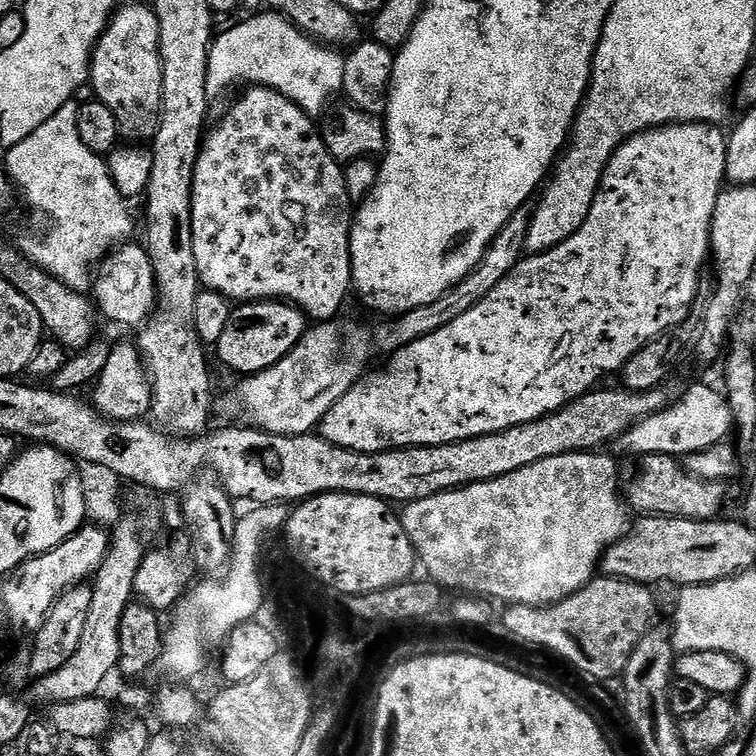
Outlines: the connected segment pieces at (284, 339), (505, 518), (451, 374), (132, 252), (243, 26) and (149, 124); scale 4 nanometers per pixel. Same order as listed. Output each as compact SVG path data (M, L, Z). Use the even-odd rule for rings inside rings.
M283 300L244 302L233 307L230 322L226 322L226 330L214 345L214 352L226 367L239 374L261 372L286 358L309 327L310 321L303 310Z
M599 451L571 452L554 458L546 458L526 466L522 470L514 470L505 476L499 476L493 480L483 480L477 484L466 484L463 488L451 488L448 492L439 492L430 498L412 500L403 505L399 513L402 526L410 538L410 542L416 551L417 561L425 568L427 579L440 585L441 589L457 588L460 594L475 594L480 598L491 598L493 601L505 600L505 605L525 604L535 608L546 608L549 604L557 604L559 600L565 600L570 594L582 590L597 575L600 566L600 557L607 550L608 545L620 539L629 527L629 509L622 499L622 480L620 484L620 472L616 464L608 456L600 456Z
M666 124L662 128L651 128L645 132L634 134L622 146L618 146L618 150L613 154L606 166L603 178L600 179L600 191L596 193L594 202L590 206L590 214L586 218L586 222L582 222L582 226L573 236L566 238L566 242L549 248L547 252L525 255L519 264L513 266L510 274L506 274L506 278L502 278L502 282L498 282L498 286L494 286L494 290L490 290L490 294L486 294L486 298L482 298L482 302L478 302L478 306L466 310L466 314L462 314L462 318L454 318L454 322L450 322L450 326L442 326L442 330L434 330L434 334L426 334L422 338L410 342L405 348L400 348L396 352L391 353L387 357L388 372L376 372L373 376L371 374L365 375L356 381L355 386L345 396L338 398L338 402L334 402L334 406L330 406L330 410L324 415L320 423L319 435L323 436L326 442L330 442L334 446L345 448L346 450L354 450L355 452L390 452L393 448L425 448L426 446L438 446L439 444L453 444L459 440L469 440L470 438L501 432L510 426L522 426L526 422L534 422L538 418L557 412L559 408L565 408L571 400L576 400L579 396L585 396L588 392L593 391L601 383L599 380L607 372L619 373L623 369L624 364L630 362L630 358L634 358L634 354L638 354L654 338L658 338L663 332L668 332L674 326L682 323L687 318L688 313L692 311L692 305L696 303L696 291L700 289L700 278L705 271L704 260L706 264L710 256L710 226L714 218L714 202L718 202L718 194L726 184L724 171L726 170L728 141L725 133L722 134L720 131L721 129L715 124Z
M125 242L104 257L94 280L94 302L99 310L112 322L124 326L141 327L151 316L157 305L156 275L143 243Z
M264 10L261 16L252 16L249 20L244 20L241 24L236 24L233 28L228 28L224 33L217 35L212 41L212 48L208 52L208 69L206 70L206 86L208 87L209 97L216 98L223 94L227 88L232 88L235 84L240 84L244 86L259 86L262 88L273 88L278 90L278 94L282 94L286 98L290 98L290 102L294 102L299 106L300 109L307 116L313 118L319 117L321 113L325 111L333 103L332 100L337 95L338 97L343 93L344 90L344 75L346 74L346 66L344 65L345 53L343 51L337 50L335 47L329 46L327 44L320 43L319 40L314 40L312 37L307 36L307 34L302 31L301 28L296 28L290 21L284 16L280 15L278 12L273 12L271 10Z
M124 2L116 9L92 52L90 88L96 91L95 99L110 106L125 141L148 142L156 135L162 110L162 58L155 7Z

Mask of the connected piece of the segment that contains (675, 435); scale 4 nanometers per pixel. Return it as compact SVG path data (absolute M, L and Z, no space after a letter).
M694 384L678 402L673 401L662 411L647 416L624 432L618 437L616 447L635 458L655 455L683 458L725 441L733 428L727 397L706 384Z

